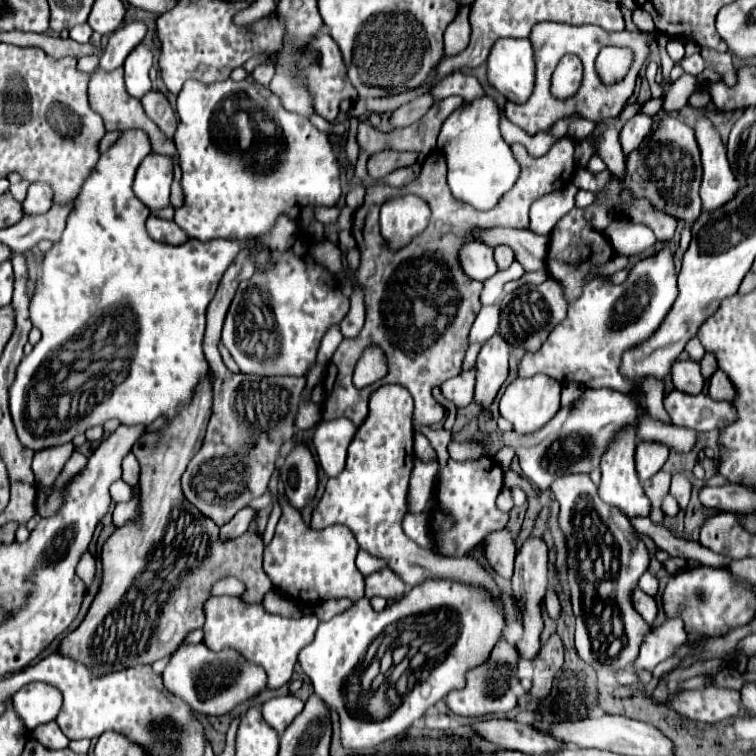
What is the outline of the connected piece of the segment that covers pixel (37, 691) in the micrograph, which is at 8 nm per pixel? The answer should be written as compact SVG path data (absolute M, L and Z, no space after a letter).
M30 682L12 696L12 702L28 730L34 730L40 724L56 720L62 708L62 694L50 684Z

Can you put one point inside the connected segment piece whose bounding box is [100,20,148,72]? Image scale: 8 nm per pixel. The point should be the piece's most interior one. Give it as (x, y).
(124, 39)

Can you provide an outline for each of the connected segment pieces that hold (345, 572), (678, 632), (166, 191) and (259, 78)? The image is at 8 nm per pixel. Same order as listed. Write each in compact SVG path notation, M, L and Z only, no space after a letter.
M278 495L282 509L272 542L264 548L264 572L272 582L280 582L292 598L316 604L328 598L348 598L352 602L364 596L364 576L354 564L358 544L346 526L328 526L314 530L304 524L302 514L292 508L284 495Z
M668 620L662 626L654 626L654 630L646 636L642 648L640 648L640 656L634 662L634 668L638 672L638 668L652 672L656 668L656 664L660 664L662 660L670 658L676 648L680 648L686 642L686 630L684 624L680 620Z
M150 152L136 170L134 194L150 210L170 206L170 184L172 184L172 158Z
M260 64L258 68L254 68L254 72L250 74L258 84L270 84L272 76L274 76L274 64Z

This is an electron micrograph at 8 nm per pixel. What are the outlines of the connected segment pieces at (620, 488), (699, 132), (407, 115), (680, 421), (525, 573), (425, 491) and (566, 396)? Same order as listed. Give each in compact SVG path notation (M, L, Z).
M622 432L622 436L618 436L618 440L614 440L614 444L610 444L610 448L606 448L606 452L602 454L602 462L600 462L600 470L602 470L600 498L608 504L618 506L630 518L648 516L648 512L650 512L650 500L646 498L642 484L638 480L638 474L636 474L634 450L636 450L634 432Z
M708 118L698 120L696 124L696 140L702 152L702 212L712 212L714 208L722 208L734 192L738 192L740 184L734 178L730 164L726 160L726 148L720 140L720 136L714 132L712 122Z
M426 92L418 100L412 100L408 104L402 104L400 108L396 108L392 112L390 120L392 120L394 126L410 126L410 124L418 122L430 110L432 104L434 104L434 98L432 98L430 92Z
M672 390L664 396L664 408L674 424L694 428L696 432L720 430L736 420L736 410L730 402L716 402L706 394L690 396L680 390Z
M530 538L524 542L524 546L520 548L520 552L516 556L516 568L514 568L514 576L512 576L512 594L522 612L522 622L524 622L524 634L516 642L516 648L518 648L518 654L522 660L534 660L540 652L540 634L544 628L540 604L546 596L546 588L548 588L548 548L546 548L544 540Z
M420 460L414 462L414 470L410 476L410 496L408 496L408 500L414 500L414 502L408 502L410 512L414 508L420 508L420 512L424 510L426 500L430 500L430 496L432 496L436 476L438 476L438 464L436 462L432 462L432 464L424 464Z
M570 382L570 384L564 384L562 386L562 406L568 406L568 404L572 404L574 400L578 400L580 398L580 394L582 394L582 386L580 384L574 384L574 382Z

